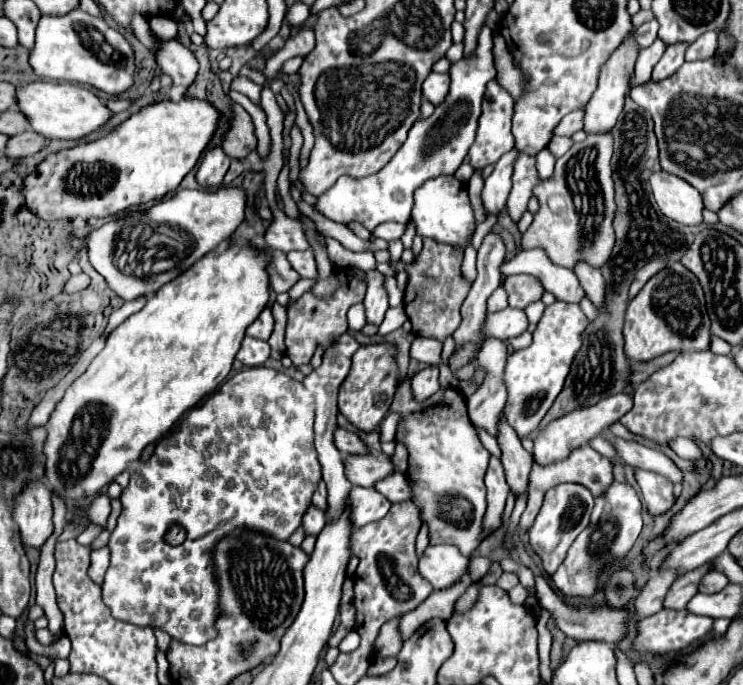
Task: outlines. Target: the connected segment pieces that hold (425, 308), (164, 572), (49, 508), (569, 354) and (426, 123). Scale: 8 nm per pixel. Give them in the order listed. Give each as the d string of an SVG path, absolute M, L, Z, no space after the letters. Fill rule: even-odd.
M423 239L423 251L411 265L403 265L401 261L397 263L397 271L405 269L409 275L409 283L405 289L405 313L413 323L415 335L445 341L461 325L459 309L469 293L469 283L461 275L461 261L463 249ZM417 295L423 295L421 301L417 301Z
M247 367L243 371L237 371L233 377L229 377L217 391L215 395L207 397L199 407L193 407L181 421L181 425L171 431L167 437L163 437L157 447L153 457L147 463L133 463L131 465L131 483L127 489L123 489L121 495L121 505L123 505L123 513L117 521L115 531L111 533L109 539L109 549L111 549L111 565L105 573L105 581L103 581L103 601L105 605L111 609L113 617L123 619L123 621L131 621L135 625L149 625L149 627L159 627L163 631L167 631L173 639L179 639L187 645L203 645L205 641L209 641L209 637L215 635L213 629L213 621L217 617L217 583L213 577L213 547L217 545L217 541L221 537L225 537L229 531L241 527L247 529L259 529L265 531L277 539L289 539L289 535L301 525L301 515L305 513L313 491L317 489L317 483L321 479L321 467L317 461L317 453L313 447L313 419L315 419L315 401L313 395L303 387L303 383L291 379L289 375L281 373L281 371L273 371L267 367ZM173 525L181 525L187 531L187 539L181 545L169 545L165 543L165 535L169 533L169 529Z
M29 481L29 485L25 487L25 491L17 493L17 497L13 497L13 519L21 529L21 539L25 545L31 547L41 547L47 537L53 533L53 505L51 505L51 493L49 489L43 485L43 481Z
M555 301L549 305L533 331L533 343L527 349L513 351L507 357L505 365L505 387L507 387L507 405L505 405L505 421L517 431L519 437L527 437L535 431L551 409L553 401L563 389L565 377L571 369L573 357L577 349L581 349L581 333L587 329L587 317L579 305L571 305L565 301Z
M485 25L477 37L477 51L473 57L463 57L449 69L451 89L443 101L437 105L431 117L419 117L409 129L407 141L399 147L393 159L377 173L369 177L339 177L337 183L317 197L315 209L335 223L349 225L351 221L361 223L365 229L373 231L377 225L387 221L409 223L409 213L413 207L413 191L421 187L427 179L439 175L453 175L463 163L471 143L475 141L477 119L481 115L481 99L485 85L495 77L493 73L493 33Z

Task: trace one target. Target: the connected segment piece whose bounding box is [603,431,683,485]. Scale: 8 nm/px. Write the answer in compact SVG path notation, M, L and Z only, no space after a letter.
M603 431L603 437L611 439L611 441L615 443L617 453L619 453L619 459L621 459L625 465L659 473L659 475L667 477L671 483L683 485L683 471L681 471L667 455L663 455L661 451L649 449L649 447L639 445L639 443L635 443L635 441L619 439L619 437L611 435L609 431Z

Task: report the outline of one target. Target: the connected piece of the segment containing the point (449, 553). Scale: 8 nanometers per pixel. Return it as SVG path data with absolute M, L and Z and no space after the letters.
M429 545L419 559L419 573L433 589L449 589L461 581L469 569L469 559L455 545Z

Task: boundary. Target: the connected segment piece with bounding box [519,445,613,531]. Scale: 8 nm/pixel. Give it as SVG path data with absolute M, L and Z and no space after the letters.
M583 445L579 449L573 449L571 455L565 459L565 461L559 461L559 463L553 463L553 465L533 465L533 471L531 471L531 483L529 483L529 501L527 501L527 509L523 511L521 515L521 531L529 531L539 509L541 509L541 503L543 503L543 495L547 489L559 485L559 483L579 483L579 485L585 485L595 497L599 497L601 493L605 493L605 489L613 483L613 465L607 457L599 455L593 447L589 445Z

